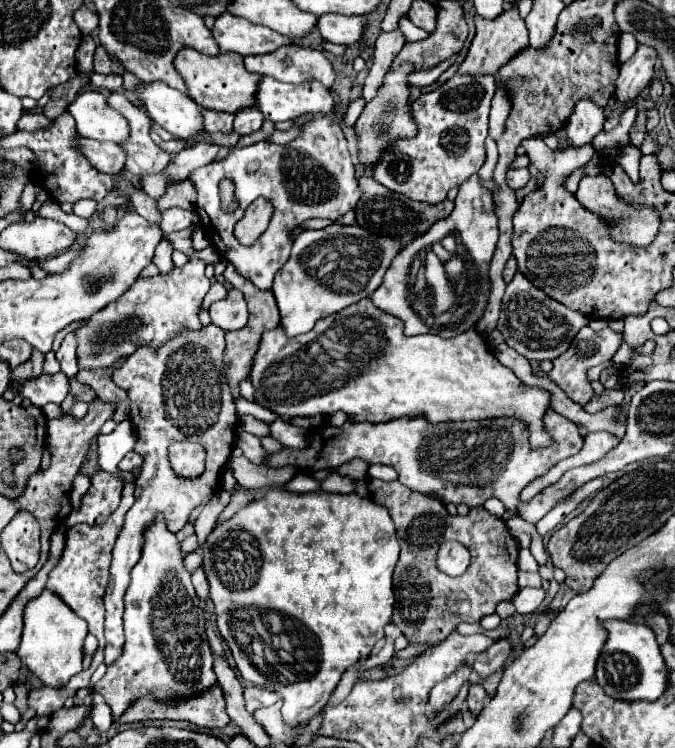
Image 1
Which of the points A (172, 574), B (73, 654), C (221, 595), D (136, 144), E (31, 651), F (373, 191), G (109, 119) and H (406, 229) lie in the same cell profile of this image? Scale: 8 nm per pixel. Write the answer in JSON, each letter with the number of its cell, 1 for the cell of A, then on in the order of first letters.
{"A":1,"B":2,"C":3,"D":4,"E":2,"F":5,"G":6,"H":5}

